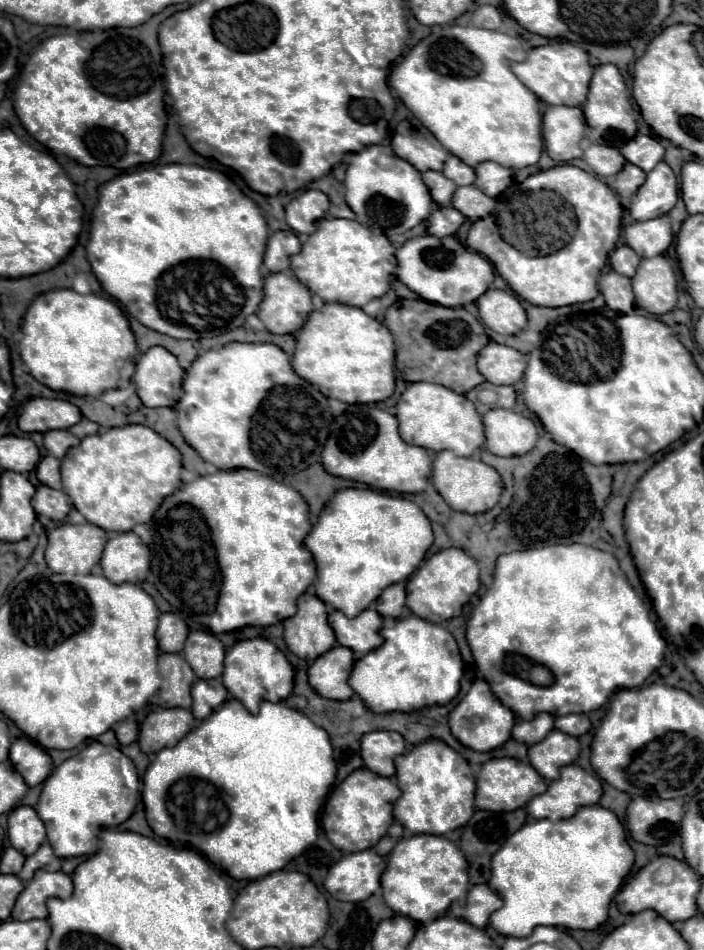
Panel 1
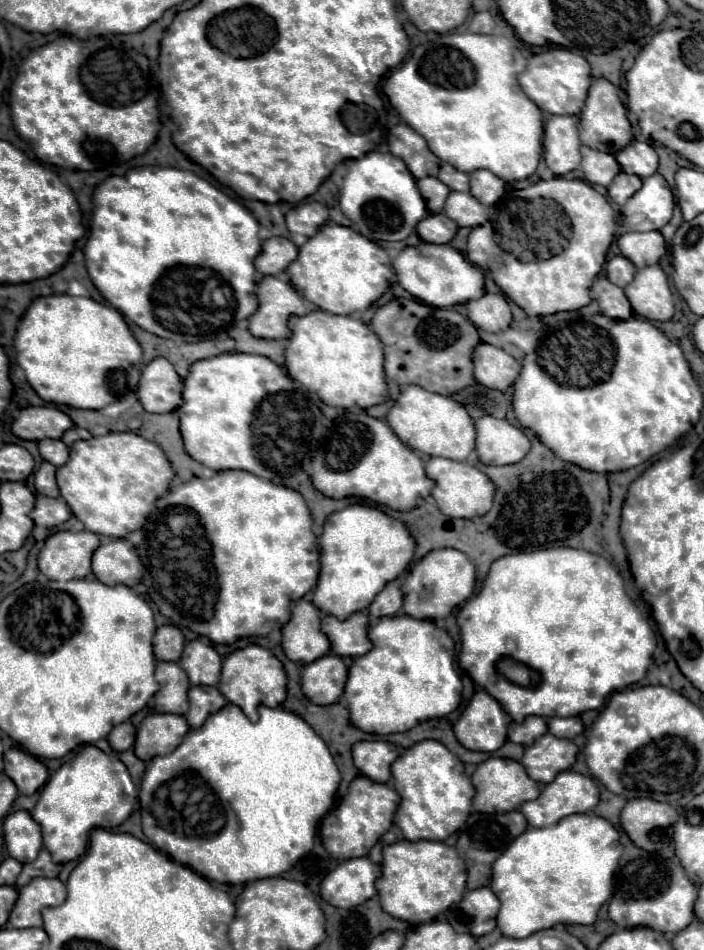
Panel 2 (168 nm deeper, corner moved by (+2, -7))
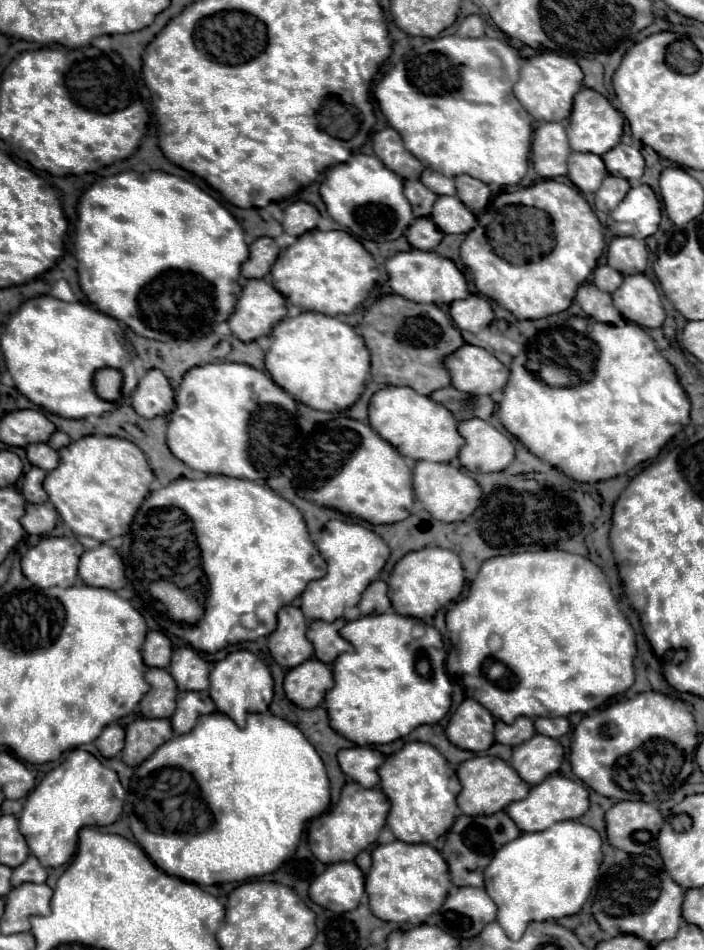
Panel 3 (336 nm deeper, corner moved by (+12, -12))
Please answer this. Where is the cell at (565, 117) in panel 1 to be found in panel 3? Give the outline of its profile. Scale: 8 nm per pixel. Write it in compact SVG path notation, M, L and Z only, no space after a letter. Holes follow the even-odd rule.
M544 122L534 132L532 164L542 178L556 178L568 172L570 144L560 122Z

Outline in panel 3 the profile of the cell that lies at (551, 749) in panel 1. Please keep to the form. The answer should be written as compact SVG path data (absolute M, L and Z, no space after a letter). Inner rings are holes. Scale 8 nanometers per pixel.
M534 734L530 740L514 748L510 766L530 786L540 784L546 776L558 772L564 760L564 748L548 736Z

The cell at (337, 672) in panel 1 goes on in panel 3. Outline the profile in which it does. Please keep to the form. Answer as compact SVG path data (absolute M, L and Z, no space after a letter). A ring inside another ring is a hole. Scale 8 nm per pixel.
M310 658L288 672L288 700L300 708L316 708L334 686L332 670L318 658Z

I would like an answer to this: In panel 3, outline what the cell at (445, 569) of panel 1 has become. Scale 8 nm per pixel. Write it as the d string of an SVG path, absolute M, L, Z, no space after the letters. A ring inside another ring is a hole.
M428 546L406 554L394 568L388 582L388 596L392 600L394 612L412 618L432 618L440 608L456 600L464 586L464 570L460 558L452 550L438 546Z

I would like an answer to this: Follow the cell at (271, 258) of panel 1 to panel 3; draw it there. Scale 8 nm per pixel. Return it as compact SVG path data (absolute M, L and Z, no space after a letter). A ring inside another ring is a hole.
M258 238L256 242L250 244L250 258L242 264L242 276L244 278L268 276L278 254L280 254L280 248L272 238Z

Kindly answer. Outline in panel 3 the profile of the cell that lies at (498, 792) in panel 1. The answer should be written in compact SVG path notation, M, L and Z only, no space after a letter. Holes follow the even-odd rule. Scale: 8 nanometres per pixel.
M474 756L460 764L458 778L462 784L462 792L458 794L458 806L466 816L486 816L504 810L510 802L522 800L528 796L530 786L510 768L504 760L496 756Z

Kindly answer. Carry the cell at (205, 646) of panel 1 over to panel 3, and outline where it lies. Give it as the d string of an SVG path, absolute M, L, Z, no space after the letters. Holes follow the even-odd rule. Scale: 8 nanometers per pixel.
M190 646L174 650L168 672L174 676L178 690L208 690L208 662L202 660Z

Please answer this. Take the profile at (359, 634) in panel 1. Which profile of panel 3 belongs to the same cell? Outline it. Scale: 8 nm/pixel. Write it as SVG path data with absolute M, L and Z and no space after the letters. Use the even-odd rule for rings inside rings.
M344 618L336 620L336 622L322 622L322 620L314 620L308 626L308 640L314 644L314 652L316 658L332 664L342 652L350 652L352 644L342 640L340 630L346 624Z

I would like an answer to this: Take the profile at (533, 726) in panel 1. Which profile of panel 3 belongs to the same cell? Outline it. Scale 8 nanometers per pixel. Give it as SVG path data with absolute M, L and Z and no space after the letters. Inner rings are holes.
M516 718L514 724L504 724L504 722L496 722L496 742L506 744L506 746L518 746L526 740L530 740L530 736L534 736L534 724L530 718Z

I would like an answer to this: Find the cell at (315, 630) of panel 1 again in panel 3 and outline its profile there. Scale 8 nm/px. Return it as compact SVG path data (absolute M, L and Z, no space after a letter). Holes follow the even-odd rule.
M290 604L278 612L278 628L268 636L268 648L282 668L296 668L312 658L314 648L306 638L306 628L306 618L300 608Z

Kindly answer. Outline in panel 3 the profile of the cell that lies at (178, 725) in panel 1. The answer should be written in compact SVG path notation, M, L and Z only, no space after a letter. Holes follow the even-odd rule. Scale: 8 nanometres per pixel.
M138 718L126 726L126 746L122 750L122 762L128 766L140 766L158 746L174 736L170 720Z

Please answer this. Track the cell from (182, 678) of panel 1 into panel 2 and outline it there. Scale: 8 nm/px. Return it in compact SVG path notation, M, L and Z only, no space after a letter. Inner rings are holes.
M158 663L156 665L156 681L160 683L158 693L154 695L158 713L178 713L184 715L188 711L188 677L184 669L176 663Z

